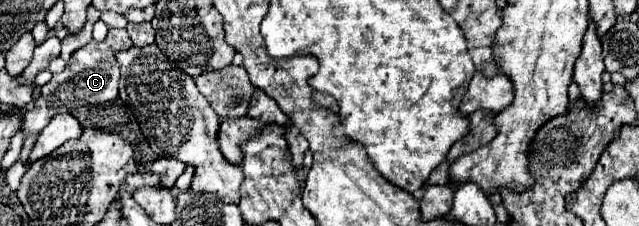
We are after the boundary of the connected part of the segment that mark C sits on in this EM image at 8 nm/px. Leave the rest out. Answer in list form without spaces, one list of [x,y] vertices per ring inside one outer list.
[[[109,29],[105,41],[91,41],[85,47],[77,49],[71,59],[67,61],[67,67],[61,73],[55,73],[53,79],[41,87],[41,93],[35,101],[35,109],[23,115],[23,149],[21,149],[21,161],[25,167],[29,167],[29,151],[39,135],[39,131],[49,123],[49,119],[57,113],[69,113],[83,105],[101,105],[117,99],[117,85],[119,85],[119,65],[115,61],[115,53],[121,49],[129,49],[133,43],[125,29]]]

